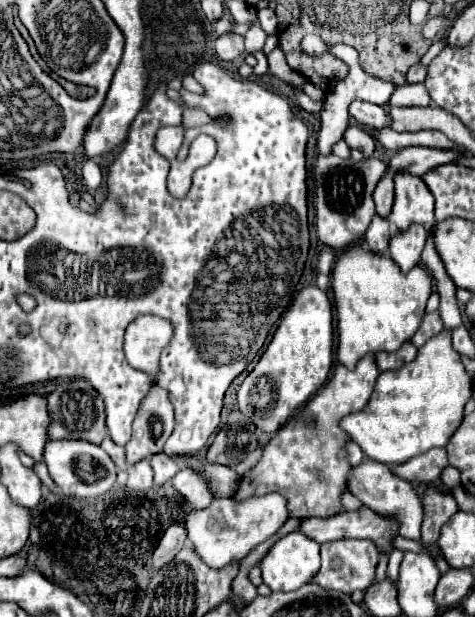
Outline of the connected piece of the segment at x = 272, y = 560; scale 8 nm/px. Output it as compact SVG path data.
M290 532L282 536L278 542L274 542L274 546L268 550L268 554L260 560L258 566L262 570L264 584L270 586L272 592L298 590L298 586L304 586L306 582L310 582L310 578L320 568L320 544L302 532Z

